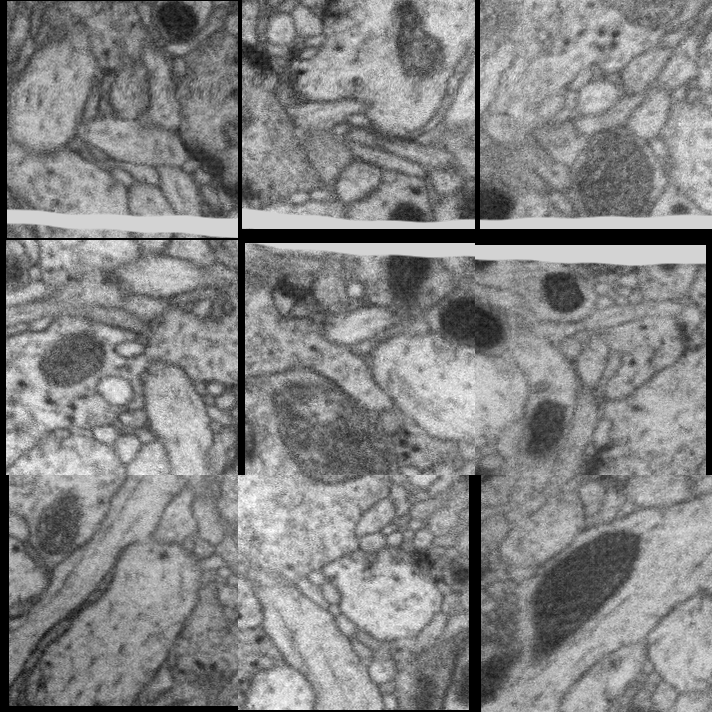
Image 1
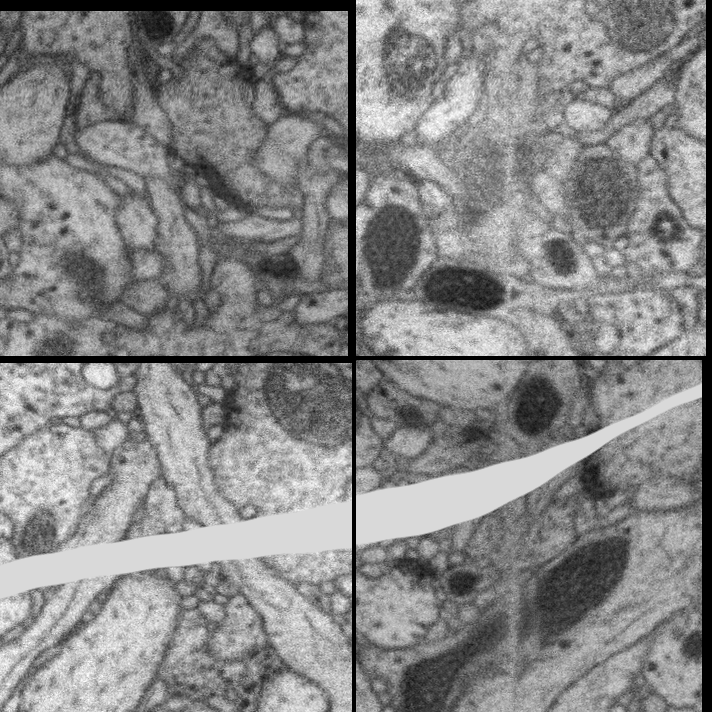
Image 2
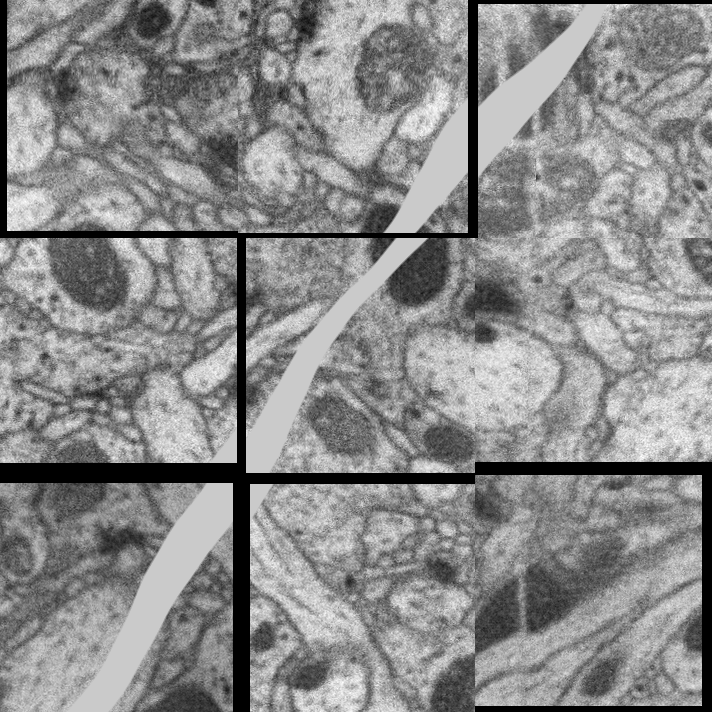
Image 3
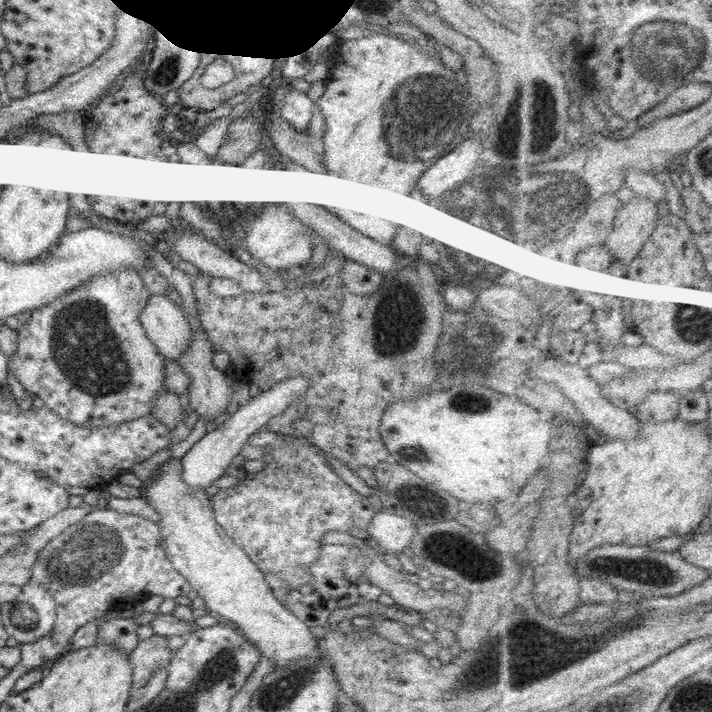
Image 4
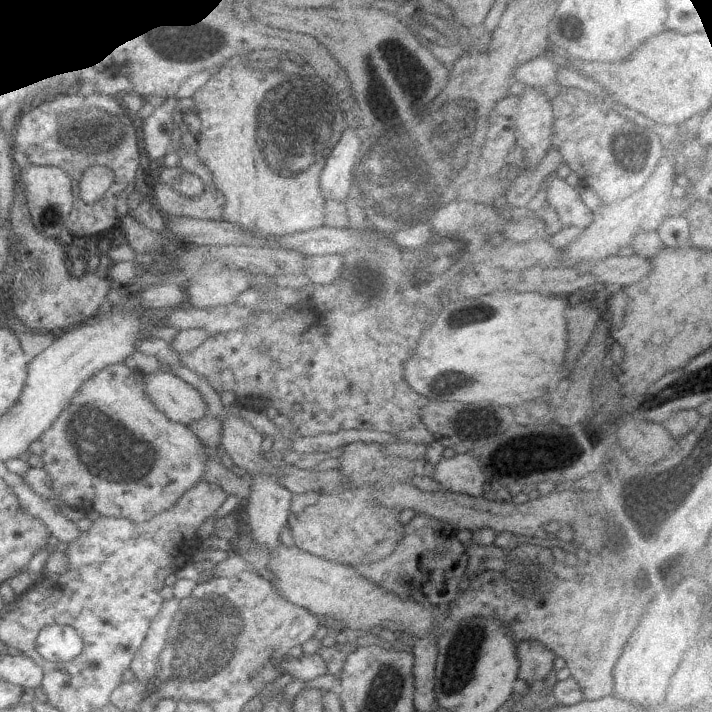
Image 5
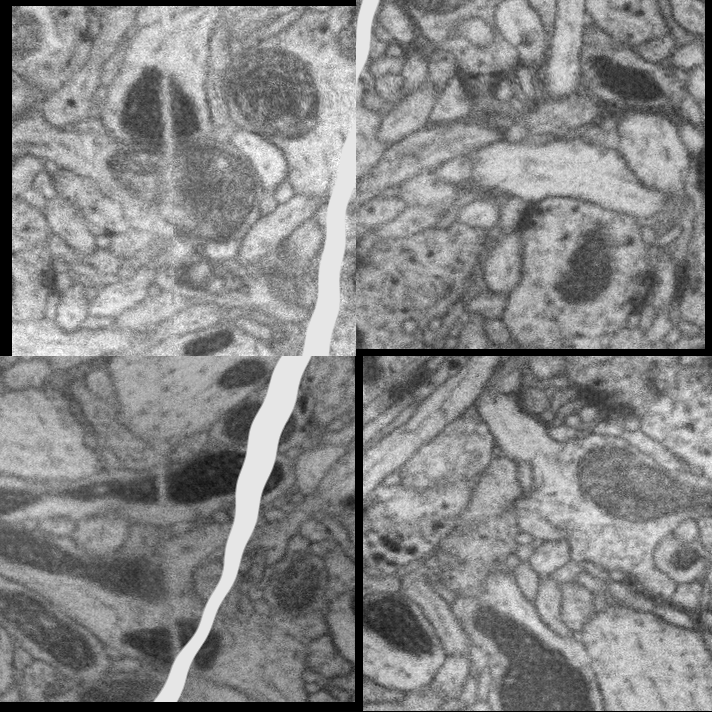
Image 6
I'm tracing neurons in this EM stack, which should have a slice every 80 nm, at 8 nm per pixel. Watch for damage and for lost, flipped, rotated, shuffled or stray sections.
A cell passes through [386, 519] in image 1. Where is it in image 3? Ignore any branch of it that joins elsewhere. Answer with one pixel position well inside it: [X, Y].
[385, 530]

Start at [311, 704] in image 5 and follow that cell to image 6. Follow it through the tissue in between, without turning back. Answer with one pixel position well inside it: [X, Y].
[577, 603]

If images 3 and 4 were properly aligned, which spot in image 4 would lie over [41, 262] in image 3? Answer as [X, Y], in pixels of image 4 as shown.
[41, 345]

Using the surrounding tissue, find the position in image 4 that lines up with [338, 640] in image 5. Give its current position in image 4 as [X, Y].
[197, 610]

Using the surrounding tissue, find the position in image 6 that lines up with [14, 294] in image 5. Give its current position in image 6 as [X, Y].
[592, 84]

